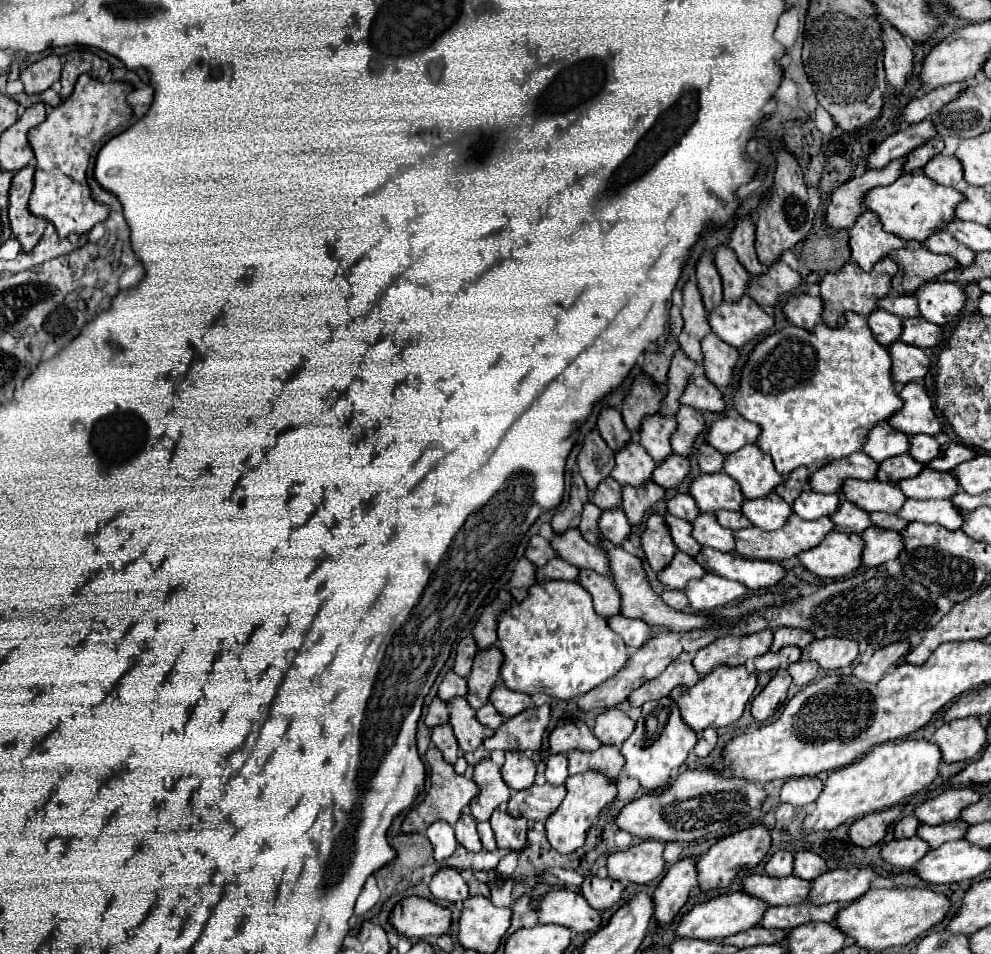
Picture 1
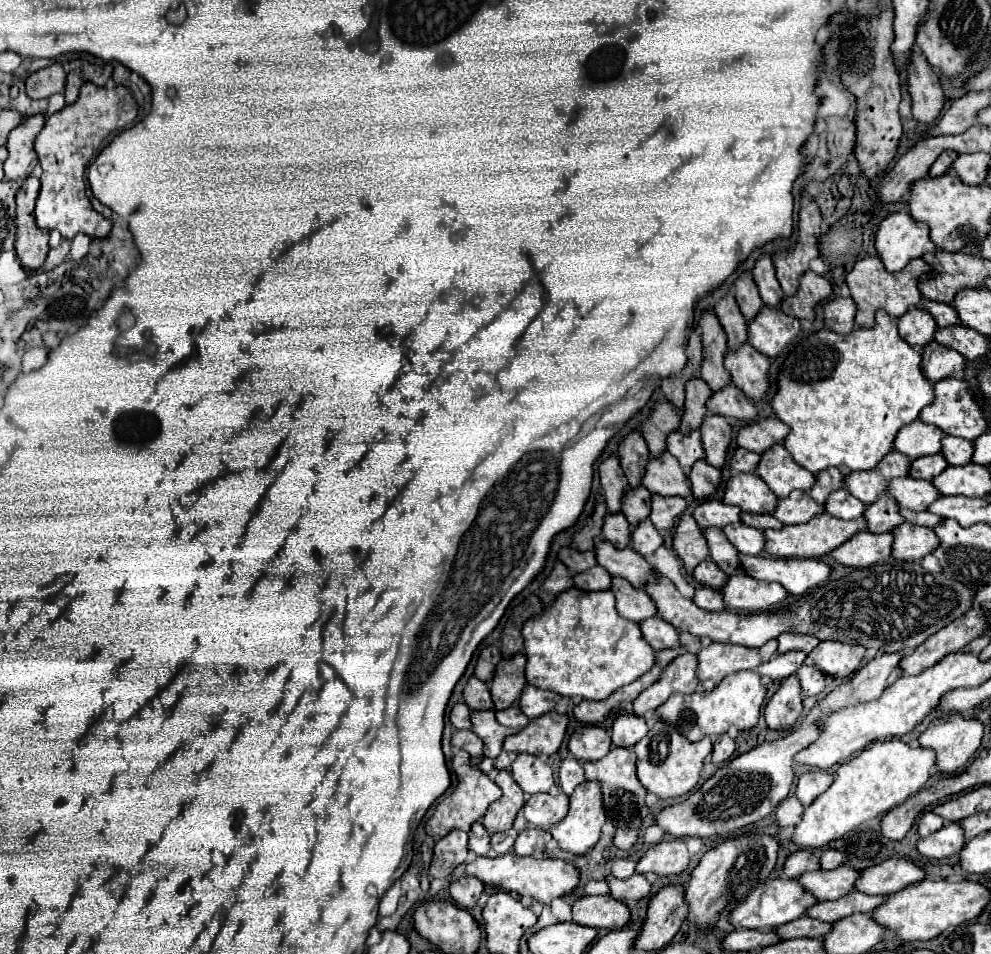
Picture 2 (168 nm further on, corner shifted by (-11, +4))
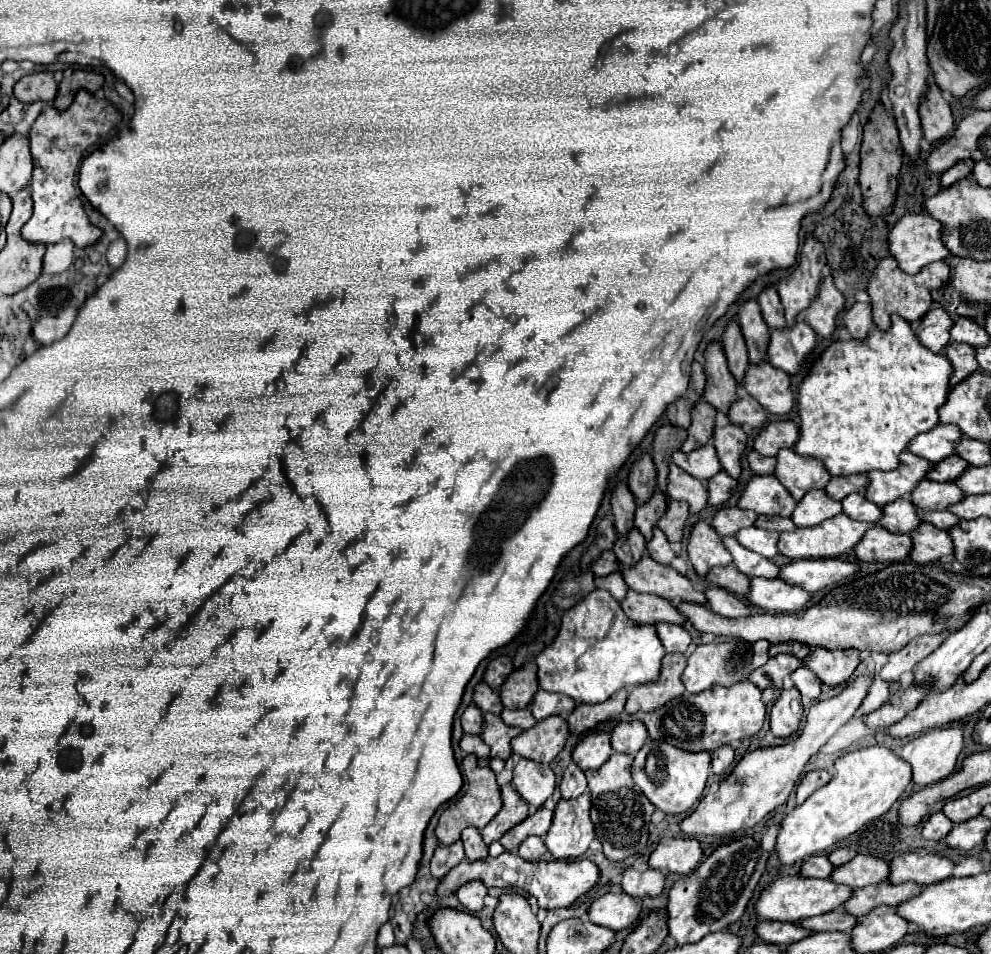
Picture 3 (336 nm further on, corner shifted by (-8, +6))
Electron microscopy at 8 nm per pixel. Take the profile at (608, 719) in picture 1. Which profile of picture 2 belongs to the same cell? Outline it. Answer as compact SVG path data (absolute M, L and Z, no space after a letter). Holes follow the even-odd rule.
M620 714L614 722L612 722L612 744L614 746L624 746L624 748L632 748L638 740L642 740L648 732L646 720L636 716L636 714Z

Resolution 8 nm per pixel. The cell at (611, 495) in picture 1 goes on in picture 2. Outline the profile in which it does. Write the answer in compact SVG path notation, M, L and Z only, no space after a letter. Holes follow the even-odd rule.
M638 486L638 488L630 488L624 492L622 496L622 512L626 516L626 520L634 526L638 524L640 520L644 520L650 512L650 492L644 488L644 486Z

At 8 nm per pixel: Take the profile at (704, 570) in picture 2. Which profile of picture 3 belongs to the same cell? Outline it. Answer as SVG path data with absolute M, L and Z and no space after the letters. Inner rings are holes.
M725 566L725 568L713 568L709 574L707 574L707 580L713 584L713 586L719 586L719 588L725 588L737 596L747 596L749 590L751 590L751 580L741 574L735 566Z

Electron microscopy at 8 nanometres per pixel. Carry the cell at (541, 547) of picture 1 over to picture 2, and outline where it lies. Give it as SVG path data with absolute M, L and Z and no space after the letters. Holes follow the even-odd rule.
M564 546L560 548L558 552L558 558L560 562L568 568L570 574L576 574L576 572L582 572L582 570L588 570L588 566L592 568L596 564L596 558L594 558L594 552L578 552L570 546Z

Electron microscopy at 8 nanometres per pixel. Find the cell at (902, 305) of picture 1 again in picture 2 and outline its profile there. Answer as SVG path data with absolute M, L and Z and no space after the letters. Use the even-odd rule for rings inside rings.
M928 300L928 302L922 306L922 310L926 310L926 312L936 320L936 324L942 326L942 328L944 328L944 326L952 326L952 324L960 324L960 320L956 318L956 312L950 308L950 304Z

